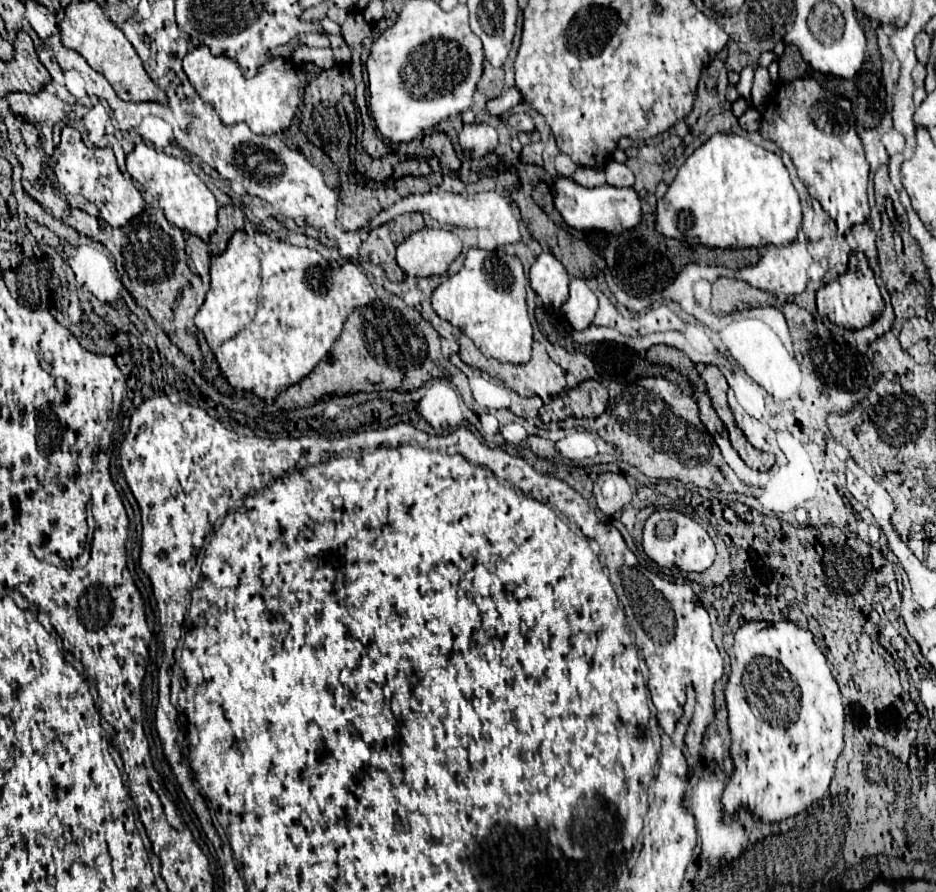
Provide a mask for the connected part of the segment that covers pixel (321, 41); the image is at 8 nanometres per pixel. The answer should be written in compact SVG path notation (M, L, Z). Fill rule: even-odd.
M302 33L300 43L310 45L310 47L328 47L330 45L328 37L322 37L320 33Z

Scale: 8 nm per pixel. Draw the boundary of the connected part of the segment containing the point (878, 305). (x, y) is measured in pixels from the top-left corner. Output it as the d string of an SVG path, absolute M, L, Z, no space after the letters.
M852 259L848 265L848 271L844 275L840 275L838 281L826 283L824 287L818 289L816 301L818 301L818 313L822 317L828 317L832 323L836 323L838 327L844 327L844 329L862 329L862 327L870 325L884 309L882 295L878 291L874 273L868 267L866 259L864 261Z

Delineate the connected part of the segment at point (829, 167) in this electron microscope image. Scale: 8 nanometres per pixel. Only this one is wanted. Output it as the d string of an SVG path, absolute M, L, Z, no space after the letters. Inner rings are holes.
M802 77L776 89L768 113L774 143L792 157L810 197L816 199L842 229L864 223L870 215L866 197L868 161L864 159L862 141L856 133L850 101L824 89L812 77Z

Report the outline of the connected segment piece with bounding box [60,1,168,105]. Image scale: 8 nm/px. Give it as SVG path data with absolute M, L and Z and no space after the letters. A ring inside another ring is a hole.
M72 1L66 7L66 15L64 21L60 23L60 35L62 35L62 43L68 49L78 51L88 65L102 73L108 83L114 87L116 95L124 101L132 101L132 103L144 103L144 101L156 101L162 105L168 105L168 97L166 93L148 77L138 53L132 49L130 41L124 37L124 33L104 15L104 11L98 7L98 3L94 1Z

